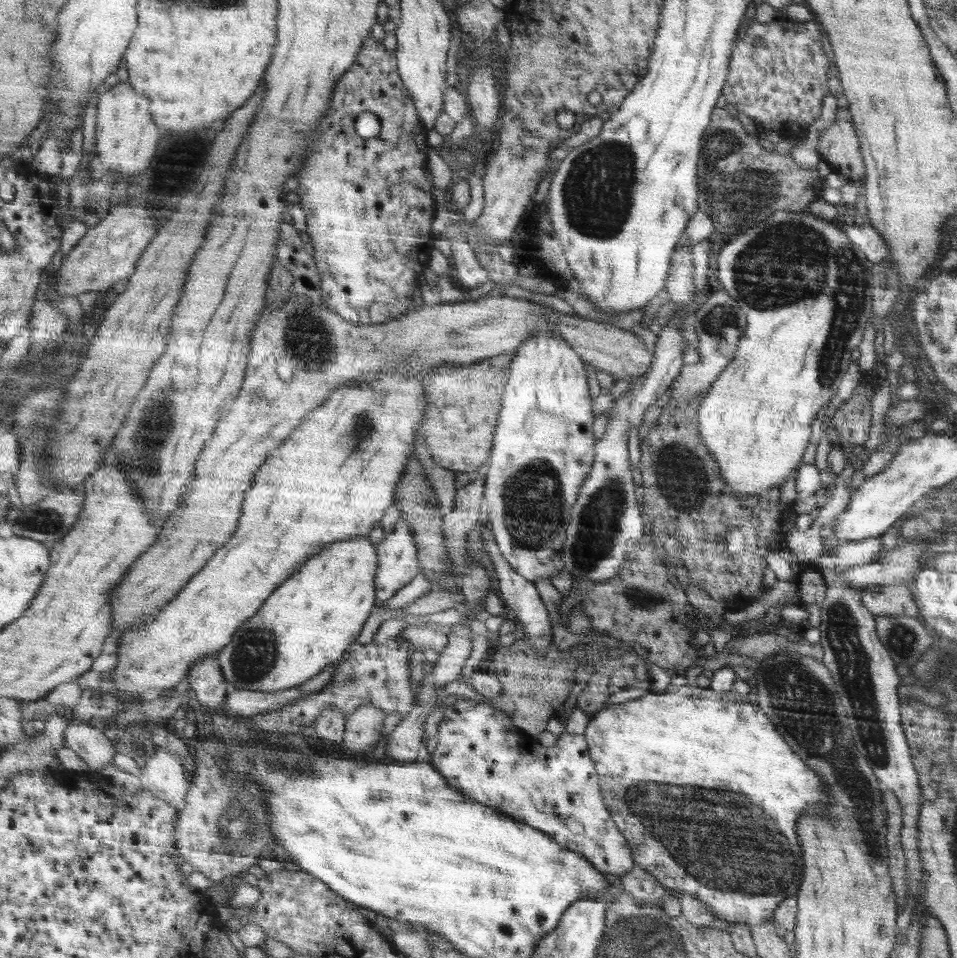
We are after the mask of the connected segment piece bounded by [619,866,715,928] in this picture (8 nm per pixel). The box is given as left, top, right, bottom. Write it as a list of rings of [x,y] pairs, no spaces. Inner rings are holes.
[[[633,868],[629,872],[625,872],[625,876],[619,876],[621,880],[621,890],[623,894],[627,894],[631,900],[637,900],[639,904],[641,902],[659,902],[663,896],[673,896],[681,902],[681,916],[687,918],[687,922],[691,926],[697,926],[697,928],[705,928],[705,926],[711,926],[715,916],[711,916],[705,906],[689,896],[677,896],[675,892],[671,890],[665,890],[661,884],[657,884],[645,870],[641,868]]]

